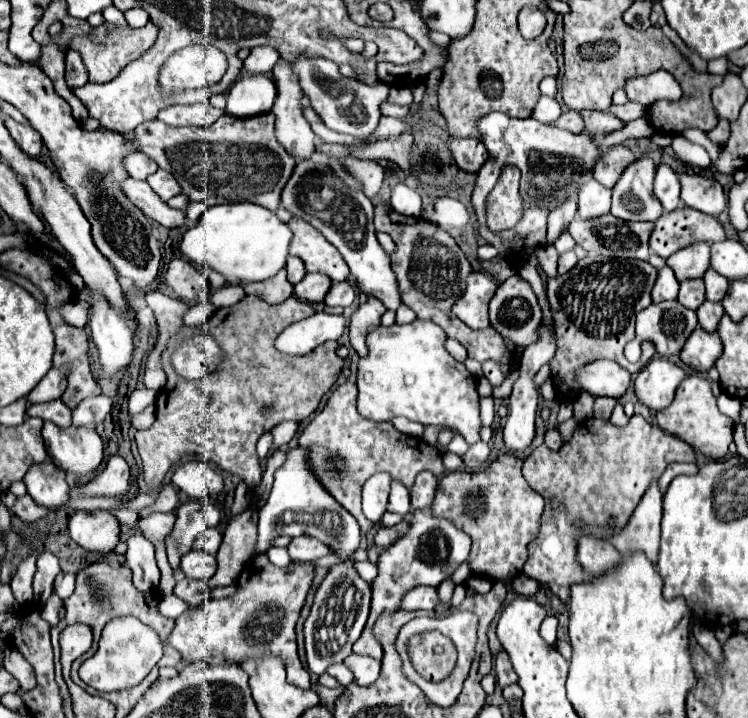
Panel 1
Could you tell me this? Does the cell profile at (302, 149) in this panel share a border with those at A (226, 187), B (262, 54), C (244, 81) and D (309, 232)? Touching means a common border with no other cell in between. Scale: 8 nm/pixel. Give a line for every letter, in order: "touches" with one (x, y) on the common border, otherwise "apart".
A: touches (279, 141)
B: touches (274, 65)
C: touches (276, 91)
D: apart

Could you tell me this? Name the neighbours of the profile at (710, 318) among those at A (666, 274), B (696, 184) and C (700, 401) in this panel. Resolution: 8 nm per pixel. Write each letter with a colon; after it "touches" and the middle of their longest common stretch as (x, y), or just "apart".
A: apart
B: apart
C: apart

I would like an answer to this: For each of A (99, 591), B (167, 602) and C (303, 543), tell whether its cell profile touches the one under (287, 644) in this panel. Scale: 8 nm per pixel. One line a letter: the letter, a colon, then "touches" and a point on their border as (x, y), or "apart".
A: touches (171, 632)
B: touches (181, 614)
C: touches (302, 561)

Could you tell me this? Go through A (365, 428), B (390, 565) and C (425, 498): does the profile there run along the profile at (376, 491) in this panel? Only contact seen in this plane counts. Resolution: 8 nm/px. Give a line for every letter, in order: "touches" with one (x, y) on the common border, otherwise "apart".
A: touches (361, 490)
B: apart
C: apart

